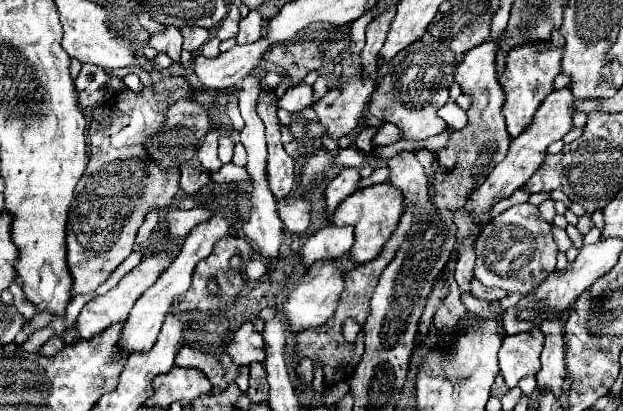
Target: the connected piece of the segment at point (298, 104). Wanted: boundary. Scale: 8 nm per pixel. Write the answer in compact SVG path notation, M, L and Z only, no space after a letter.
M300 83L300 85L292 85L284 91L284 95L280 97L278 101L278 107L280 109L286 109L286 111L302 111L306 107L312 105L312 87L308 87L306 83Z

